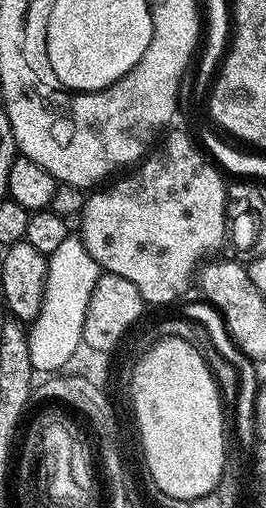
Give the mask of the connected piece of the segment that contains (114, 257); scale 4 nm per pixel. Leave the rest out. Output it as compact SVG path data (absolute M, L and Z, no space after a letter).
M174 133L166 142L164 141L131 172L135 172L131 177L119 176L110 183L115 185L107 184L91 192L85 198L85 205L80 214L81 239L86 244L86 250L96 259L99 270L120 275L128 279L128 283L136 283L147 306L172 304L189 285L192 285L192 278L200 262L210 255L205 253L220 248L222 241L224 245L228 237L226 227L228 185L227 182L222 182L224 177L218 165L199 148L195 138L193 141L186 133Z

